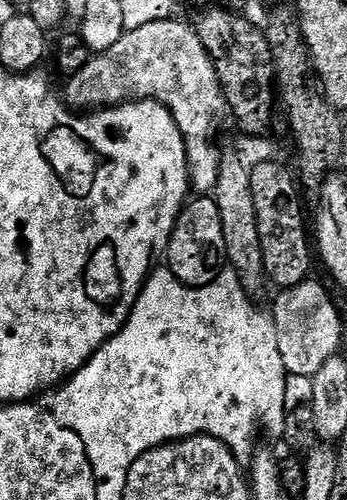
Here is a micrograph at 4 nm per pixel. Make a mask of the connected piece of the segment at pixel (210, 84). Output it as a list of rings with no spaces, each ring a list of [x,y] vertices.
[[[178,18],[147,22],[147,26],[130,28],[111,46],[111,50],[90,55],[87,66],[79,74],[64,81],[63,99],[74,110],[100,110],[115,108],[118,104],[138,100],[158,100],[176,118],[185,139],[185,149],[189,159],[189,186],[194,193],[209,194],[216,189],[222,153],[212,144],[211,130],[215,117],[223,114],[226,102],[220,83],[217,81],[215,66],[208,50],[197,37],[193,26],[185,25]]]

